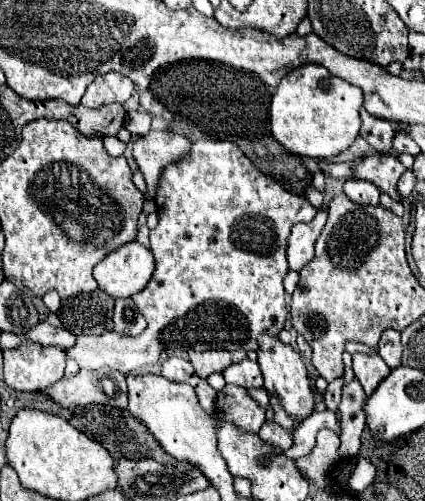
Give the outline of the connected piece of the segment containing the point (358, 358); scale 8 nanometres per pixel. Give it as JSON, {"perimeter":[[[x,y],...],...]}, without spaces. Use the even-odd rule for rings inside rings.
{"perimeter":[[[355,354],[353,356],[353,372],[361,382],[365,394],[369,396],[391,372],[391,368],[379,358],[379,354]]]}

